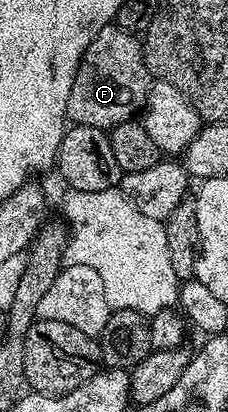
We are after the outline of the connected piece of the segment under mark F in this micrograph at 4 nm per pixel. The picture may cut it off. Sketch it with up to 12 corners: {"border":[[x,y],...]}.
{"border":[[96,32],[68,92],[67,119],[108,132],[143,109],[141,41]]}

